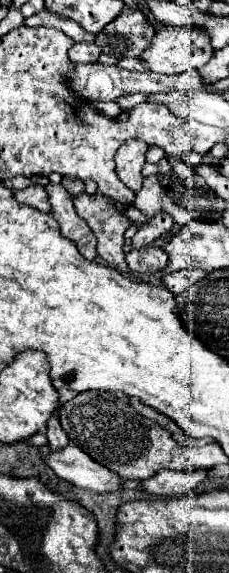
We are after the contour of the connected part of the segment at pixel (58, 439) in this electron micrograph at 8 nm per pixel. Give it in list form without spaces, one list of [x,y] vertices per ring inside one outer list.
[[[58,411],[52,413],[50,421],[48,421],[48,447],[52,451],[56,449],[62,449],[68,445],[68,437],[64,433],[64,429],[60,427],[60,421],[58,421]]]

